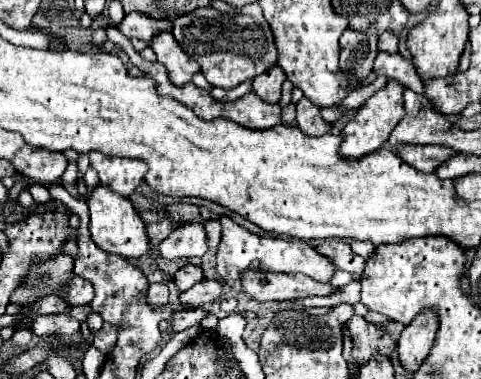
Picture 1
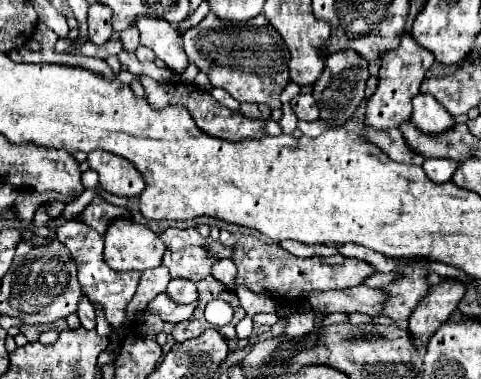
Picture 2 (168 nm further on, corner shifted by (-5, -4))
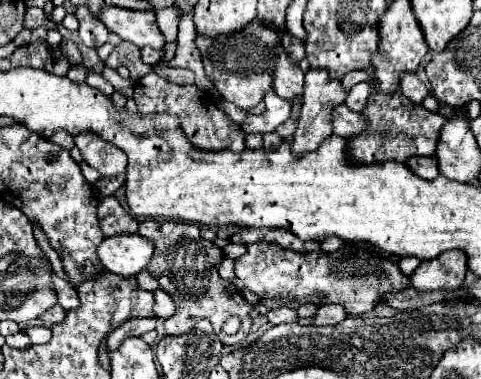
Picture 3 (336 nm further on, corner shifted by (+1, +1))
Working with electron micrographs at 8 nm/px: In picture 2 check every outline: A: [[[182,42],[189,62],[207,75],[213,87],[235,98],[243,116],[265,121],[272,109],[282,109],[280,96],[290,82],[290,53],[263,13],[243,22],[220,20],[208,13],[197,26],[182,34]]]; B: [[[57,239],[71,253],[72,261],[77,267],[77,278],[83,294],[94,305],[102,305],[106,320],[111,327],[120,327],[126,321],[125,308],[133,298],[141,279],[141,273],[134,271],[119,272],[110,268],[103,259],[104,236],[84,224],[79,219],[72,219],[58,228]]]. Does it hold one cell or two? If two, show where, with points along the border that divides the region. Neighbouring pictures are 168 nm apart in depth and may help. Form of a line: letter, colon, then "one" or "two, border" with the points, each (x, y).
A: two, border (240, 103), (260, 102), (265, 103), (271, 109)
B: one

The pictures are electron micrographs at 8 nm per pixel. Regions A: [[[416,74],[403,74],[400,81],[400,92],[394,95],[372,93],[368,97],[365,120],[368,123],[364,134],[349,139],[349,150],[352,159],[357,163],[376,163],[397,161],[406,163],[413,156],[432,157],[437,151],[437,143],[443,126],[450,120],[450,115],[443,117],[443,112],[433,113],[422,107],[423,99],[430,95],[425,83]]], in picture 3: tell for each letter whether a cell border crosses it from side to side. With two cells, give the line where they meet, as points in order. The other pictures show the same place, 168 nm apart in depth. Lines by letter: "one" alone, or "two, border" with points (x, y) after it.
A: two, border (399, 92), (414, 105), (420, 106)

